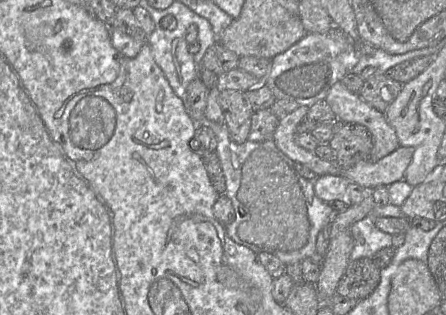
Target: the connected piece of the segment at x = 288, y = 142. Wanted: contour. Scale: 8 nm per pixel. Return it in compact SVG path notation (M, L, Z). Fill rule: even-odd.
M299 106L295 111L279 119L273 135L276 146L295 163L302 163L311 169L317 177L324 175L340 175L341 168L336 162L320 159L314 151L299 146L296 141L296 129L307 116L308 107Z

